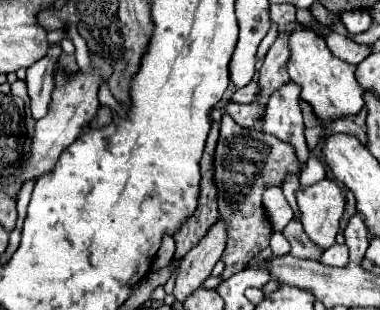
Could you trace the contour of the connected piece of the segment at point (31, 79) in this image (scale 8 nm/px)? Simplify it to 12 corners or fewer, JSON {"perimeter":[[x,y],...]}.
{"perimeter":[[53,44],[45,58],[27,68],[31,114],[47,114],[55,90],[53,66],[61,44]]}

